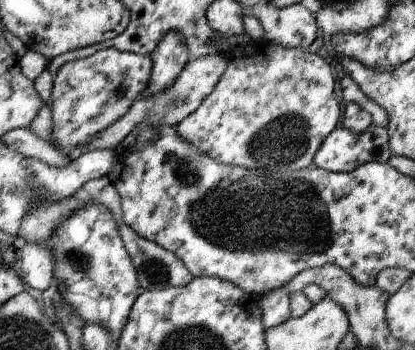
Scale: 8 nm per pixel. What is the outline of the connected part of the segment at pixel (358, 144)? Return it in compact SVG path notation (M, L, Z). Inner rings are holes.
M371 124L364 133L352 133L346 127L337 127L315 155L313 164L332 173L350 173L368 162L387 163L392 158L390 134L386 127Z

